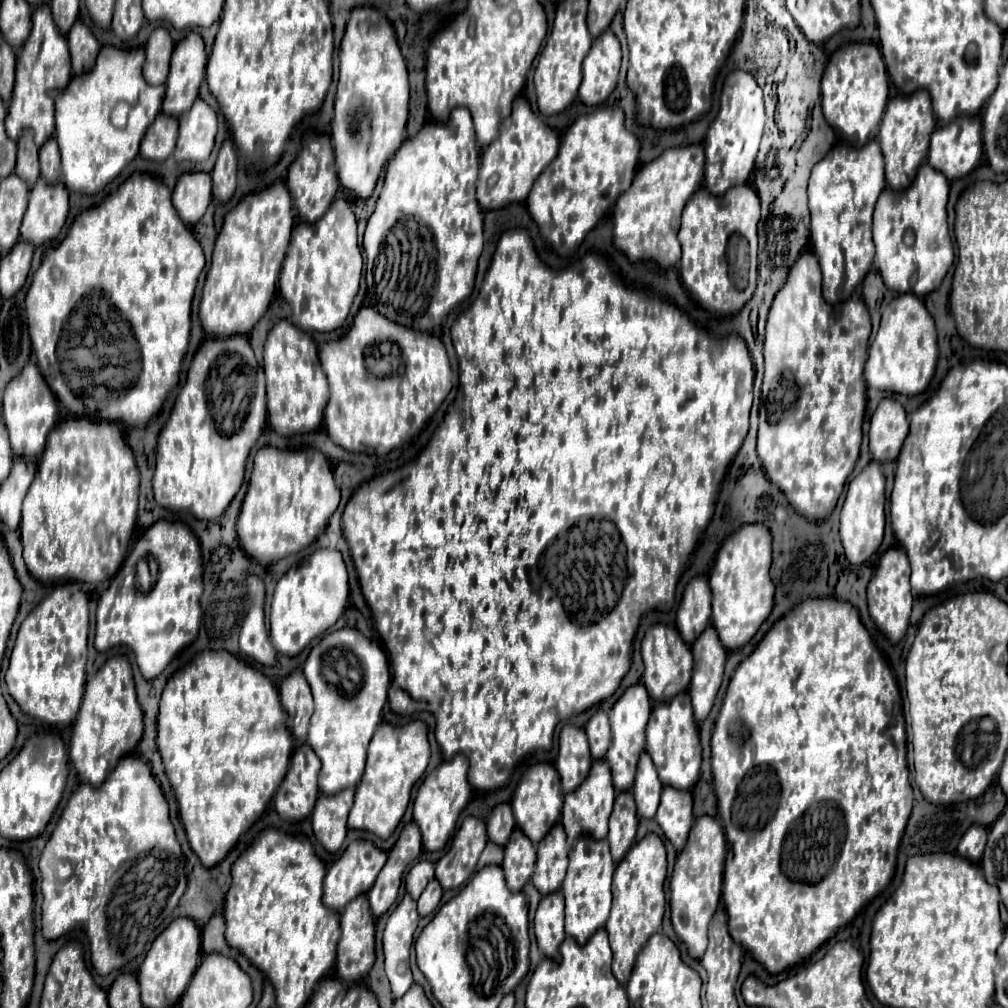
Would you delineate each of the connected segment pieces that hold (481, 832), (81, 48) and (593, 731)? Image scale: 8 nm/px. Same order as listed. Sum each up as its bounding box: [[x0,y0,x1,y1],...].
[[436,817,486,889],[68,19,100,75],[586,711,610,759]]

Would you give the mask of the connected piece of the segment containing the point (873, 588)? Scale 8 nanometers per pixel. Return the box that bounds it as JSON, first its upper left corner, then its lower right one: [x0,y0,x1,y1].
[868,547,914,643]

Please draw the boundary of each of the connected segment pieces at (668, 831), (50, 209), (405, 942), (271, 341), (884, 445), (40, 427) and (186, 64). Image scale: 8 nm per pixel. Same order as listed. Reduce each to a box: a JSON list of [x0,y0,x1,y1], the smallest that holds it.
[[656,785,694,851],[20,177,68,245],[382,893,418,999],[264,321,328,435],[870,397,908,461],[2,361,58,459],[162,31,208,117]]

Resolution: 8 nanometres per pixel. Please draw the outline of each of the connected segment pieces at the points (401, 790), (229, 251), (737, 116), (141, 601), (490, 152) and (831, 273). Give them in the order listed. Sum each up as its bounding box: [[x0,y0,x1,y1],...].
[[348,719,430,839],[200,181,292,337],[704,69,765,195],[94,519,202,679],[478,97,560,209],[808,141,886,303]]

